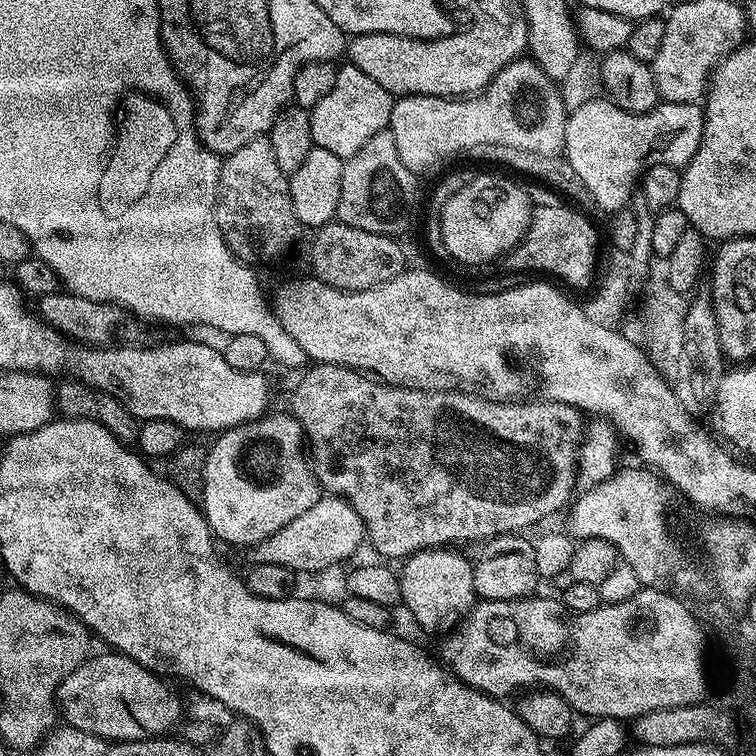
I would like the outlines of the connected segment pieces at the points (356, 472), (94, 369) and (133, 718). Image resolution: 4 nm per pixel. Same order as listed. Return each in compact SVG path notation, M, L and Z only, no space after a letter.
M317 364L303 373L304 377L296 384L292 392L291 415L302 426L304 439L310 449L310 463L325 493L343 496L352 503L364 519L366 536L372 544L389 561L403 561L420 552L423 548L441 548L443 546L460 546L463 540L480 540L487 542L493 536L520 534L531 524L552 516L568 499L571 501L572 486L578 482L578 445L582 440L581 413L568 404L550 404L547 402L501 402L485 400L483 396L465 394L455 390L413 390L397 388L383 383L371 375L358 372L355 368L343 368L337 364Z
M180 340L177 344L160 344L157 348L140 348L141 346L88 346L83 349L84 352L84 376L83 383L89 388L96 389L97 393L113 396L126 411L132 416L137 416L137 421L147 422L149 420L169 420L172 424L177 424L179 428L183 428L185 433L192 432L212 432L211 434L219 434L227 432L230 428L238 428L243 424L249 424L252 420L258 420L261 416L269 411L268 399L271 398L272 392L268 389L268 380L264 377L263 371L243 372L242 370L234 370L234 366L230 366L230 362L226 362L223 351L219 347L211 348L208 344L199 344L196 340Z
M104 650L101 656L89 656L86 662L82 662L82 666L78 666L78 670L66 674L56 691L58 712L67 727L86 730L86 734L94 734L109 742L164 738L180 720L180 700L164 684L167 683L156 673L143 668L128 656L115 650Z

